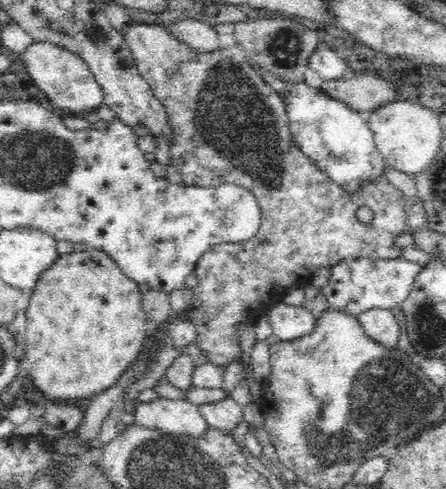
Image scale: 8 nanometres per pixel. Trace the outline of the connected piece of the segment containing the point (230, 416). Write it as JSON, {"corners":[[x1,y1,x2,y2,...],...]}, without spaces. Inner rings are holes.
{"corners":[[225,398,221,402,199,405,198,407,211,428,221,430,228,436,231,436,233,430,243,422,243,410,232,398]]}

